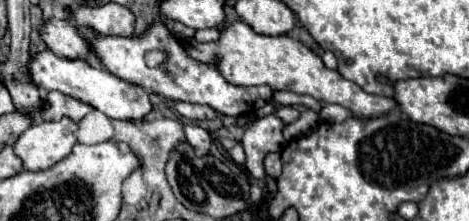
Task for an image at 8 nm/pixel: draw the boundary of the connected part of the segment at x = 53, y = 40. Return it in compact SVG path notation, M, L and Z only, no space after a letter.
M51 18L47 24L43 24L41 36L47 42L47 48L61 58L89 60L89 56L93 54L87 38L77 32L77 28L69 20Z

